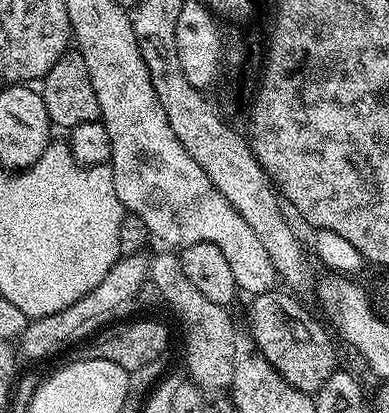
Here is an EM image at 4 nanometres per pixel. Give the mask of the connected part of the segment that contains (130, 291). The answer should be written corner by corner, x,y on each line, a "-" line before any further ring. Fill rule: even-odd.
135,252
132,256
121,255
114,266
82,298
69,302
66,310
58,310
54,314
37,316
29,319
26,330
18,338
18,352
28,360
44,360
47,356
56,356
59,352
67,353
75,349
81,342
87,341
93,334
105,327
104,316
112,316
119,308
124,308
140,292
143,284
149,283
148,266
150,260
144,252

